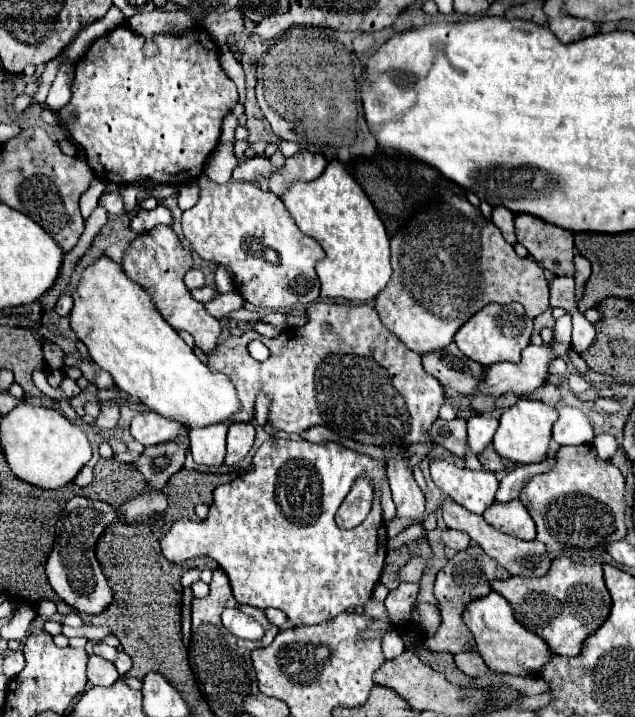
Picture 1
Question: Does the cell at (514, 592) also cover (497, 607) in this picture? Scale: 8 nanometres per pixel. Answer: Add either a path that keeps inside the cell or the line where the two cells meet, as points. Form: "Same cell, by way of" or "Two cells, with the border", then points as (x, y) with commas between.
Two cells, with the border (492, 590), (507, 599), (513, 608), (517, 621), (523, 627), (536, 633), (540, 638), (547, 640), (547, 645), (554, 654)

